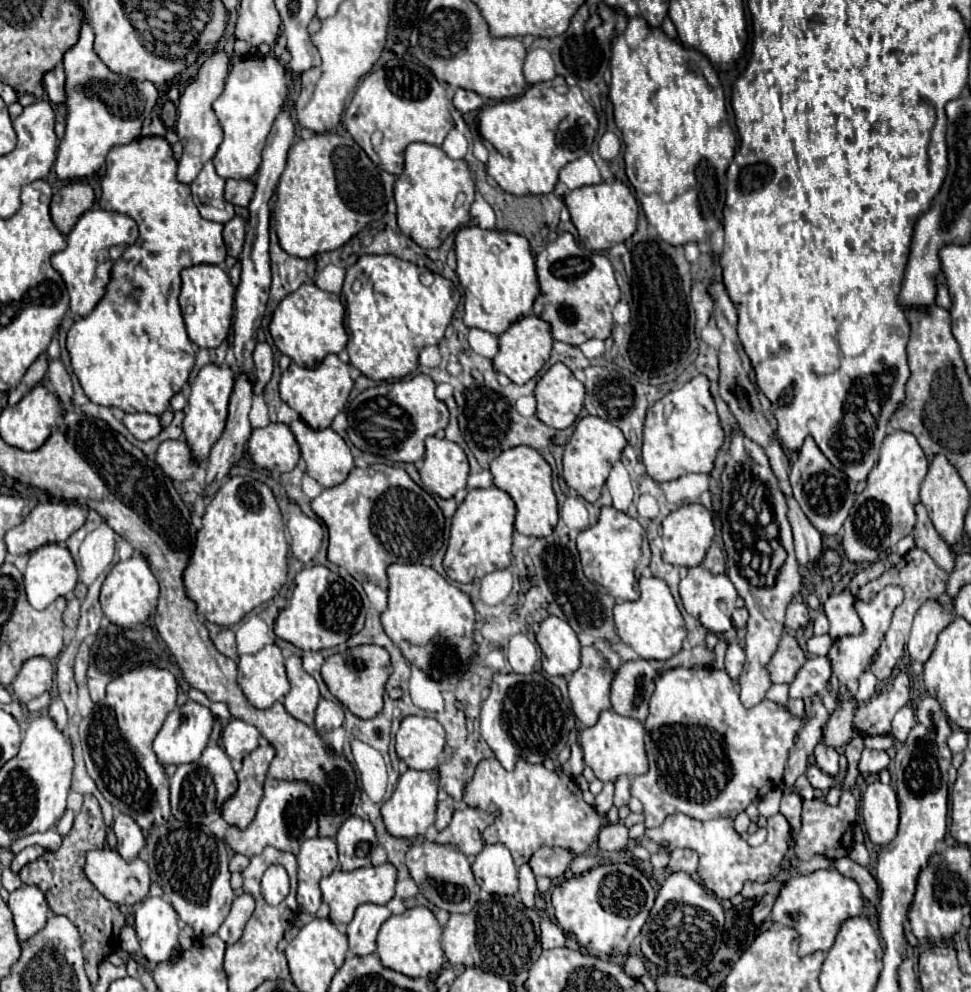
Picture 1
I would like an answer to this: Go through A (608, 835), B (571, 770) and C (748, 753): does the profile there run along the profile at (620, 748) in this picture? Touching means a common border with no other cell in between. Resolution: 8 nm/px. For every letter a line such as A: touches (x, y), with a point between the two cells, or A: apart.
A: apart
B: touches (581, 751)
C: touches (645, 753)

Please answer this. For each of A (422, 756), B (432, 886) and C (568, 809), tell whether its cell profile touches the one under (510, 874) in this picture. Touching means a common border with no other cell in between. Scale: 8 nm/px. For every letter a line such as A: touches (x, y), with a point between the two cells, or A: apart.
A: apart
B: touches (473, 874)
C: touches (507, 849)

